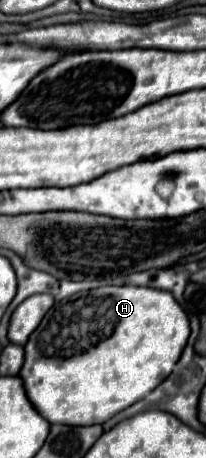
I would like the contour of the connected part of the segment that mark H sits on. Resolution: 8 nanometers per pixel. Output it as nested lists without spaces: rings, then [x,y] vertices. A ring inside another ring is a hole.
[[[103,286],[89,292],[79,292],[77,296],[55,302],[49,308],[25,344],[25,364],[19,376],[25,384],[27,398],[51,424],[103,424],[117,412],[139,402],[171,374],[187,344],[189,332],[187,314],[165,290],[141,286]]]

